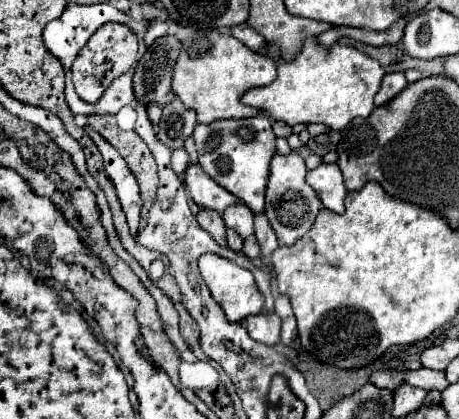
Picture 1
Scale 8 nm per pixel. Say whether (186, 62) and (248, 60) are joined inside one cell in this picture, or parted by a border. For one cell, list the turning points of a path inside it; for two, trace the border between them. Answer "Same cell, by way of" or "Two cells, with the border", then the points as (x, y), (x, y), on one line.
Same cell, by way of (217, 70)

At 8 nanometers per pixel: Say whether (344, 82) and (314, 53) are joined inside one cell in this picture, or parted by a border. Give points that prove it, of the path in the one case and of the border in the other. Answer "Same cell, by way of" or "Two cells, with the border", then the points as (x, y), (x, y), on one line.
Same cell, by way of (330, 70)

